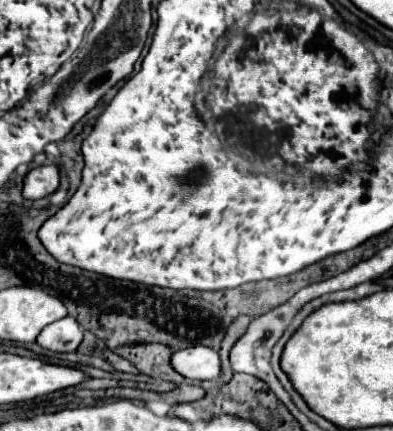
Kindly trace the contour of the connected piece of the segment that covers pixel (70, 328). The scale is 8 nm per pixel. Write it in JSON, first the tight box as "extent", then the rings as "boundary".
{"extent":[38,318,84,352],"boundary":[[[60,318],[52,324],[48,324],[40,334],[38,334],[38,344],[42,348],[54,350],[54,352],[76,352],[84,338],[82,326],[72,318]]]}

